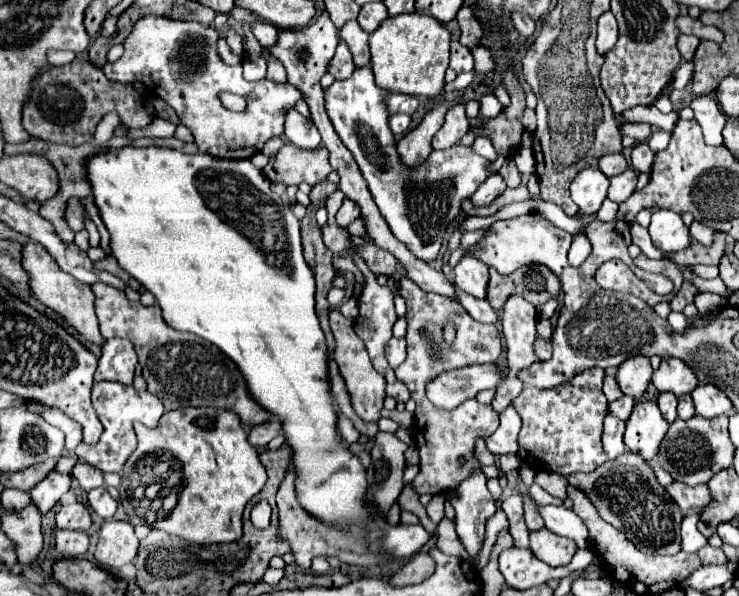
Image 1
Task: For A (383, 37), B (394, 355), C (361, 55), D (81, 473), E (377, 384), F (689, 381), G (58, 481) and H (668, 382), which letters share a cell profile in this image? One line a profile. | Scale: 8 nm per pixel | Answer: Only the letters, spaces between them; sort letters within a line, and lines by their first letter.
A
B
C
D
E
F H
G

